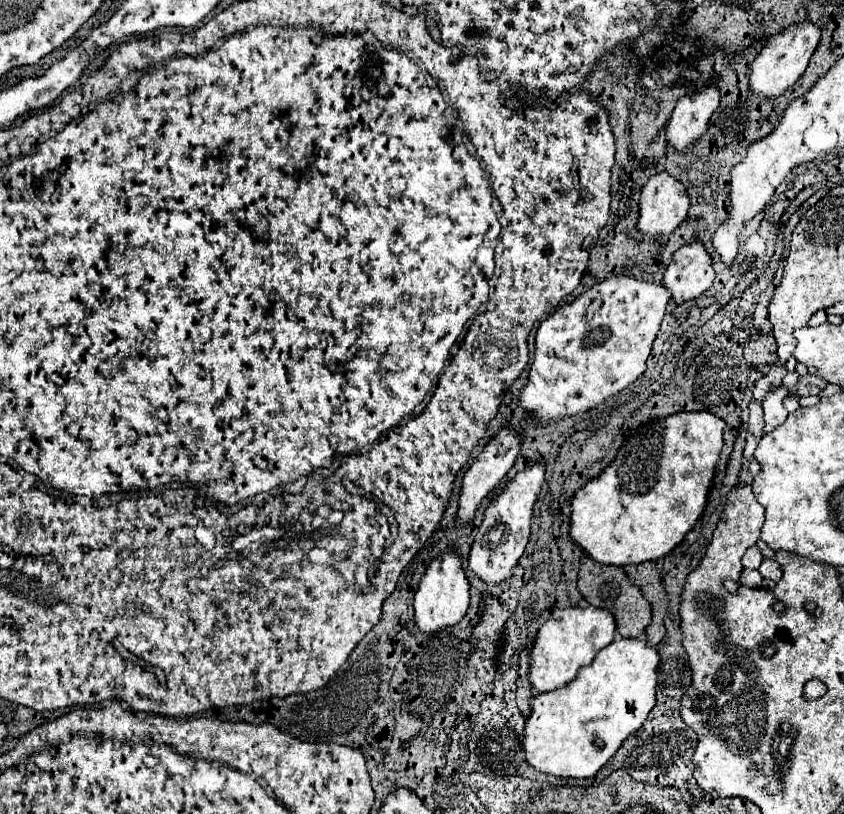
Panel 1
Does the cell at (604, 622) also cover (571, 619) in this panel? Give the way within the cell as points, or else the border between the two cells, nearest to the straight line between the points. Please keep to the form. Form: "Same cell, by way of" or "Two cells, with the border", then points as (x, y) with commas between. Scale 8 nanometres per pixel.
Same cell, by way of (586, 620)

